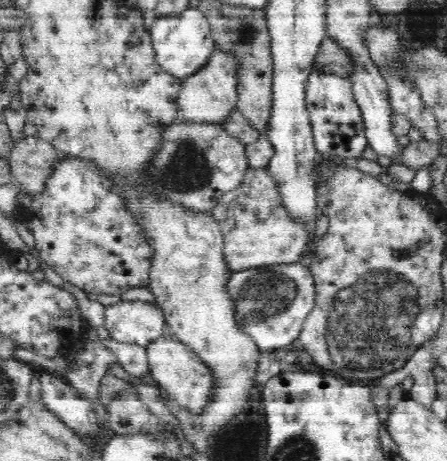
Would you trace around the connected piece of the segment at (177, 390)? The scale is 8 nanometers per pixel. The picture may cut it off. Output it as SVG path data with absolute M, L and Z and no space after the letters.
M161 336L146 346L148 366L159 386L166 389L171 400L189 409L194 414L205 413L213 399L217 376L202 362L200 357L185 343L173 336Z

